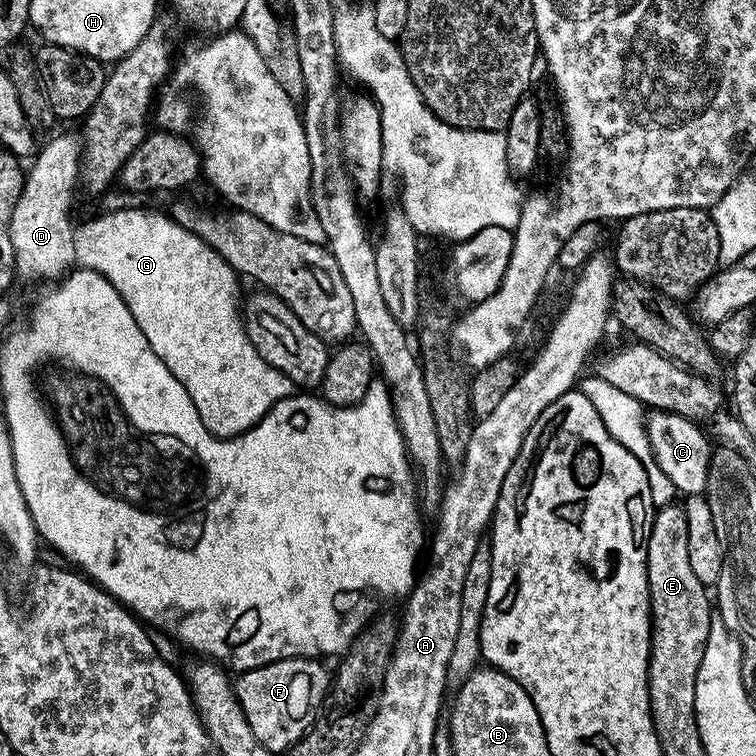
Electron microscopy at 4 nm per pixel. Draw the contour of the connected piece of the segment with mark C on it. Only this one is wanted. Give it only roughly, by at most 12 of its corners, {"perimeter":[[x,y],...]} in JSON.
{"perimeter":[[646,416],[653,461],[685,496],[704,496],[713,449],[694,420]]}

